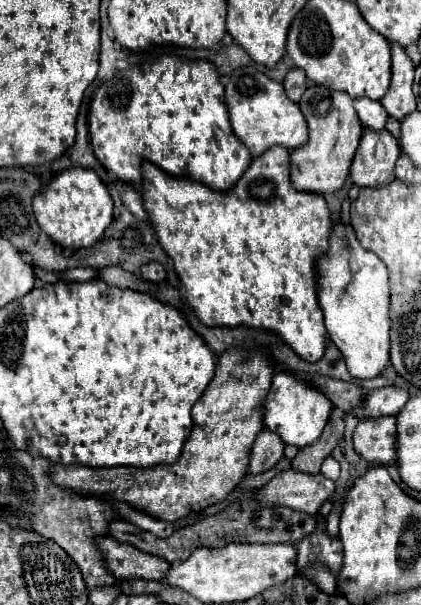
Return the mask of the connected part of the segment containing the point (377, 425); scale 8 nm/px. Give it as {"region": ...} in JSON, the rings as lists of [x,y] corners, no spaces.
{"region":[[[362,419],[354,429],[352,443],[364,461],[392,465],[396,459],[396,419]]]}

